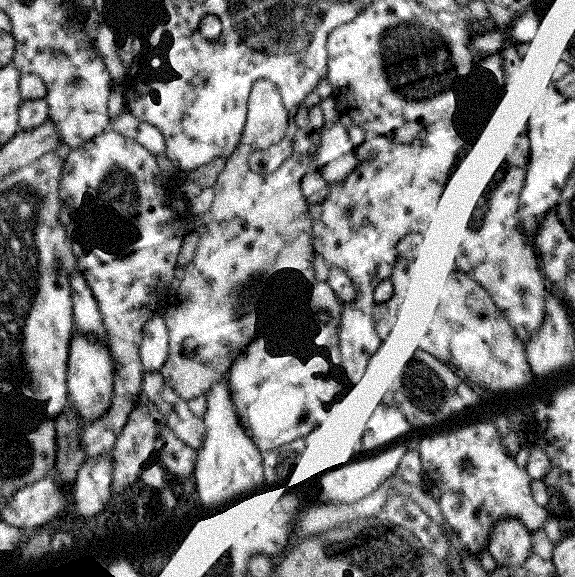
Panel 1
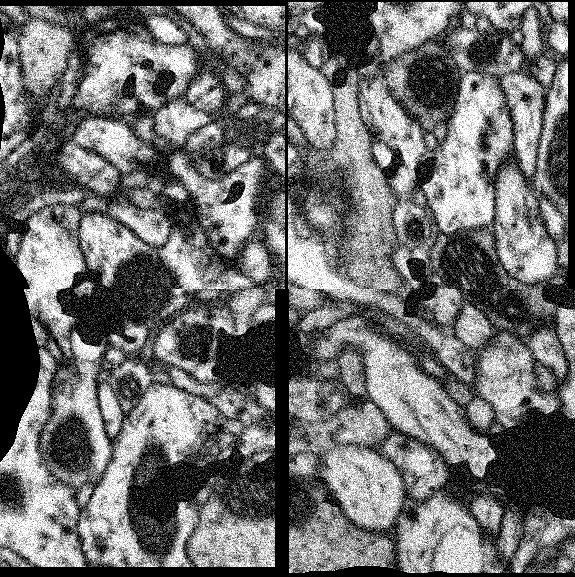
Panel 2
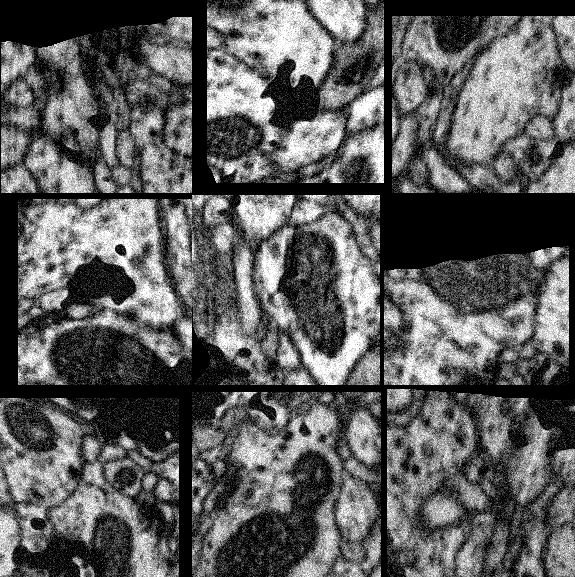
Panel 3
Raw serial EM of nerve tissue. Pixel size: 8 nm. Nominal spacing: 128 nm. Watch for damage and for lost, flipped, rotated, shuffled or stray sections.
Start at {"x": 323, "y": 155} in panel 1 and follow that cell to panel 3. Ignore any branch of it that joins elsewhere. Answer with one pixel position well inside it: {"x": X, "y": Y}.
{"x": 366, "y": 443}

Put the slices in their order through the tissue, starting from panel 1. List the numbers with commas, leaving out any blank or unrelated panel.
1, 3, 2

